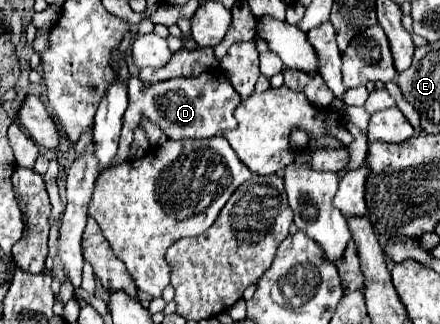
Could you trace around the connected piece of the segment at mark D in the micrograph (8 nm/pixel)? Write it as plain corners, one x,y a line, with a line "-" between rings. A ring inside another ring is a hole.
213,69
209,73
201,73
199,77
191,79
169,79
155,85
145,85
141,79
133,77
129,79
129,107
123,117
123,129
119,137
119,149
113,159
113,167
117,163
123,163
129,159
129,145
133,141
133,129
139,127
141,119
147,117
153,123
157,123
165,135
173,141
179,139
207,139
213,135
221,135
227,129
237,127
237,121
233,117
233,111
241,103
241,97
231,87
231,83
225,79
225,73
221,69

